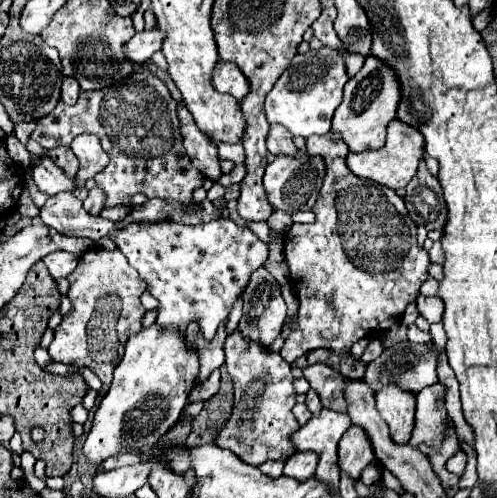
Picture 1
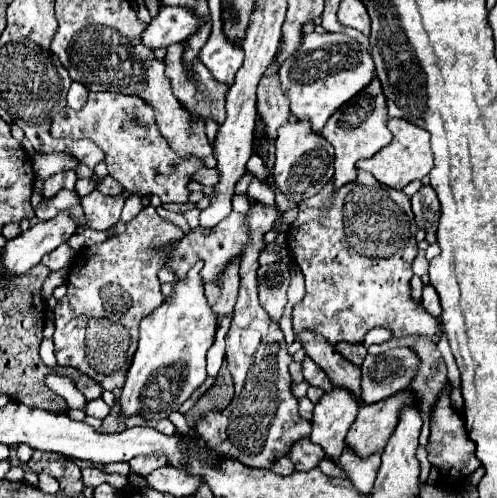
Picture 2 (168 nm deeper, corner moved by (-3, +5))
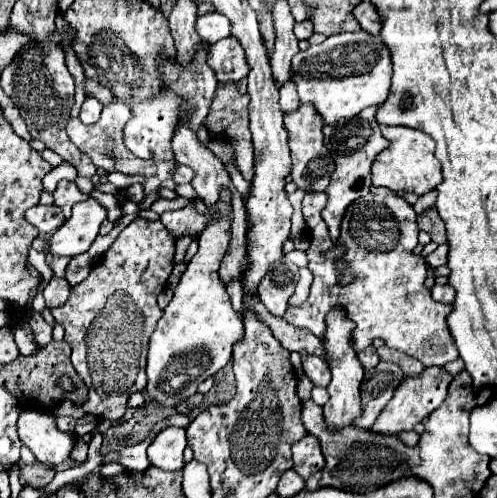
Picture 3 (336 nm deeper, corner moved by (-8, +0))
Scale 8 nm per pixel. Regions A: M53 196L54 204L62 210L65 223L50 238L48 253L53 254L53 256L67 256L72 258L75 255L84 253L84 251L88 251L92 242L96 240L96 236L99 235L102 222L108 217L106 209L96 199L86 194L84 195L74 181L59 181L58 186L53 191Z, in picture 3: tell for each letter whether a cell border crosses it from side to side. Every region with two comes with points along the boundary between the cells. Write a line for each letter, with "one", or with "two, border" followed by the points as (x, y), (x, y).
A: two, border (89, 198), (76, 202), (71, 208), (70, 216), (65, 220)

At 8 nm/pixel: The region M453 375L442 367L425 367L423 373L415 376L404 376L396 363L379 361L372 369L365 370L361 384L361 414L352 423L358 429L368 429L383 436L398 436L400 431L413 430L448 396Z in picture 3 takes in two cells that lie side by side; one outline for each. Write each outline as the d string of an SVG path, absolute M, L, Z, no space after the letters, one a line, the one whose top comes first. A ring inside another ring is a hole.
M380 360L372 369L365 370L361 384L361 414L352 426L371 430L404 378L399 365L388 361Z
M437 366L425 367L423 373L419 373L419 375L405 376L396 388L394 396L391 397L380 416L377 417L371 430L382 433L383 436L398 436L400 431L413 430L416 424L442 405L448 396L451 381L453 381L453 375L448 373L445 368Z

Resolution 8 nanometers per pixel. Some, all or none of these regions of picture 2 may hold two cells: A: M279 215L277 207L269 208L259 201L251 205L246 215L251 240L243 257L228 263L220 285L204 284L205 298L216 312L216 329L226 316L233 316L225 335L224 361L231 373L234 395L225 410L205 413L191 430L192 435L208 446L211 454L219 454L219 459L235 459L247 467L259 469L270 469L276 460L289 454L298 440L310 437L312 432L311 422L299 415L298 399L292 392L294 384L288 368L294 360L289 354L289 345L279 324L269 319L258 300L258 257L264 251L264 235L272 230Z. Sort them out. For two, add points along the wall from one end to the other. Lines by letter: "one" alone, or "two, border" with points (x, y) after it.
A: two, border (240, 259), (239, 287), (232, 314)

